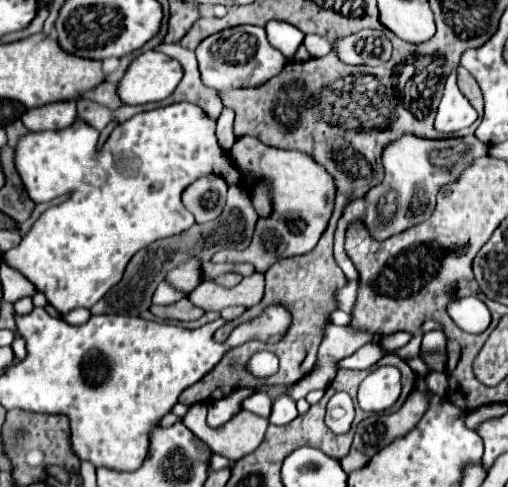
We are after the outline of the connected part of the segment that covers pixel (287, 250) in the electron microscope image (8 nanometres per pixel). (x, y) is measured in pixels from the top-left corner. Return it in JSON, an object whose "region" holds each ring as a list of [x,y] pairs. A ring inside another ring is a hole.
{"region":[[[245,136],[233,144],[231,158],[245,172],[247,184],[253,182],[271,184],[273,202],[271,214],[267,218],[257,220],[253,240],[249,248],[243,250],[241,260],[253,262],[255,270],[265,274],[265,270],[273,266],[277,260],[295,254],[307,254],[309,250],[313,250],[323,230],[327,228],[333,210],[335,182],[327,174],[327,170],[307,154],[295,150],[277,150],[261,144],[257,138],[251,136]]]}

